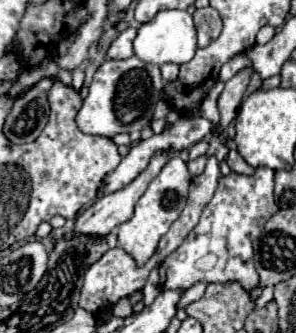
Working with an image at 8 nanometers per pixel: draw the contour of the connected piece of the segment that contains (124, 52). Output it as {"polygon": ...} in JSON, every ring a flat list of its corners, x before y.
{"polygon":[[126,27,124,31,120,31,120,35,110,43,106,57,108,59,128,59,134,55,132,51,132,39,136,37,136,29,134,27]]}

